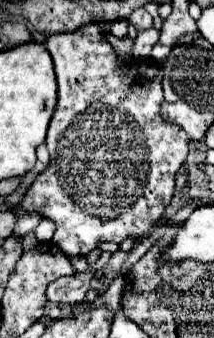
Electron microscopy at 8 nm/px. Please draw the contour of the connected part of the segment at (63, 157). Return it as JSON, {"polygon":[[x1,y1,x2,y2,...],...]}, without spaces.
{"polygon":[[83,25,77,31,71,33,57,33,51,35,47,39,47,51,53,57,55,63,55,75,57,75,57,107,53,113,53,119,49,123,49,131,47,131,47,149,51,153,51,163,49,167,35,179,35,183,31,185,31,189,27,191,27,195,23,197,21,207,23,209,35,209,39,211,43,217,51,219,57,223,57,231,53,235,53,241,57,247,61,247,61,251,67,257,77,257,77,255,87,255,89,251,93,251,97,247,99,241,113,241,113,243,123,243,125,239,133,237,139,239,145,231,151,229,151,225,161,219,163,211,167,209,173,193,175,193,175,175,179,171,179,167,185,163,185,157,189,153,189,137,187,133,183,133,183,129,179,129,177,125,171,125,167,121,163,121,159,109,161,109,161,101,163,101,163,89,161,89,161,67,153,65,153,63,143,63,143,61,133,61,127,71,121,71,117,65,117,57,113,53,111,43,107,41,105,33,101,31,99,25]]}

